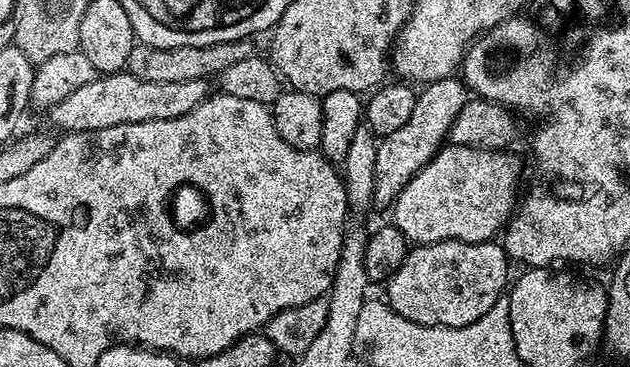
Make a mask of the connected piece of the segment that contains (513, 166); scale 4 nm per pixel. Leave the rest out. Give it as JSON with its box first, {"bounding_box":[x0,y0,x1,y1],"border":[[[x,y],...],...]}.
{"bounding_box":[391,143,520,245],"border":[[[449,143],[447,146],[441,147],[436,153],[436,157],[430,161],[422,170],[418,170],[418,174],[414,174],[414,178],[410,178],[410,182],[406,182],[404,189],[396,196],[394,203],[391,205],[391,219],[394,221],[398,230],[402,230],[402,234],[413,245],[437,244],[443,240],[461,240],[462,242],[470,242],[471,244],[480,244],[483,240],[492,240],[501,235],[502,229],[512,219],[513,212],[518,207],[518,195],[516,191],[520,188],[520,164],[509,153],[504,150],[493,150],[491,148],[472,147],[470,145],[458,145]]]}

